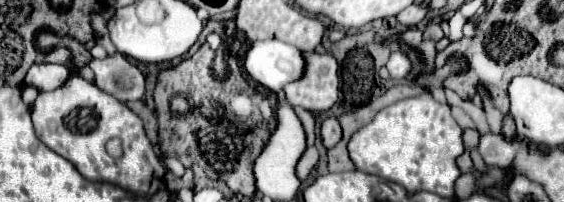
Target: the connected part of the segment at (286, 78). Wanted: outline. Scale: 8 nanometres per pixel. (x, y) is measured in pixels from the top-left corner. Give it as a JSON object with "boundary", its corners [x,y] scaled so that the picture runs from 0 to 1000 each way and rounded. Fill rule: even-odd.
{"boundary":[[[456,203],[441,233],[431,332],[449,401],[484,460],[498,460],[502,421],[534,381],[537,262],[505,203]],[[523,332],[530,332],[530,371]]]}

